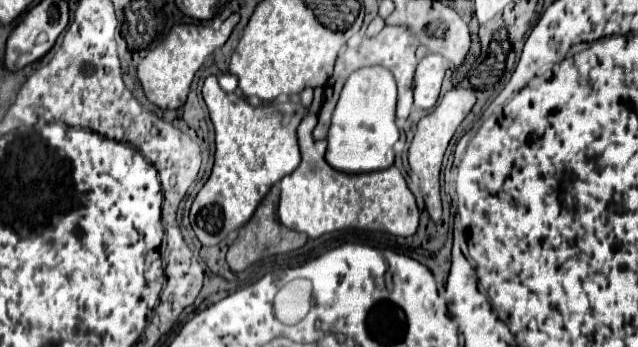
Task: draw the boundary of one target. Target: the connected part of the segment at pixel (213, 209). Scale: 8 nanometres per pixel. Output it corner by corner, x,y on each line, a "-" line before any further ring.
216,75
206,77
202,87
202,97
208,105
210,119
214,123
216,151
212,175
192,203
190,223
202,245
218,245
222,239
226,239
230,231
240,229
252,217
258,203
264,199
264,195
270,191
270,187
276,181
280,181
300,165
296,127
300,125
304,115
308,115
308,109
302,107
300,103
290,103
290,101
276,103
276,99
273,99
268,103
256,96
244,97
238,87
236,93
226,93
220,89

